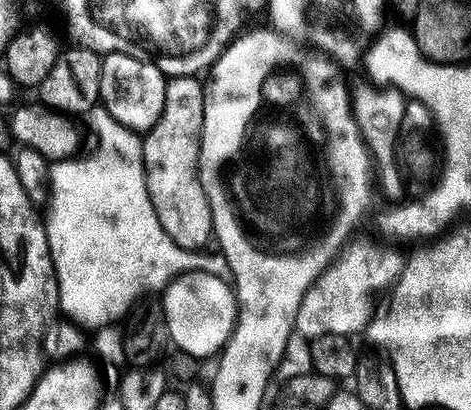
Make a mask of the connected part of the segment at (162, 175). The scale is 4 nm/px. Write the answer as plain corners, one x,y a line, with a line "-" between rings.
178,74
165,85
165,104
157,124
144,132
141,156
145,166
147,193
159,217
159,225
179,245
188,251
208,248
213,239
211,205
201,192
199,154
201,153
201,121
205,89
202,80
193,75

